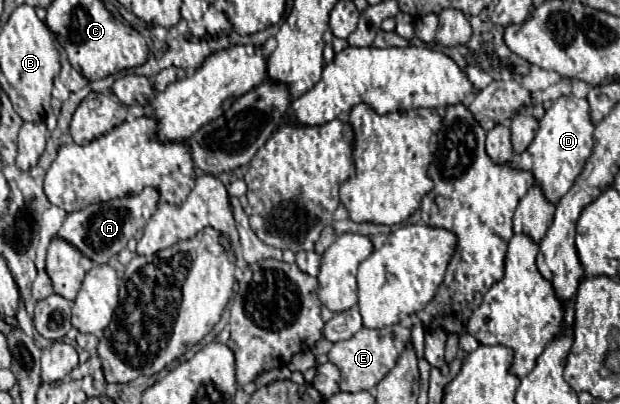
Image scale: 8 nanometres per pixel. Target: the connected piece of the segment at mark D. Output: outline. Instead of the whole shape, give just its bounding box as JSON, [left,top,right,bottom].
[515,95,595,203]

